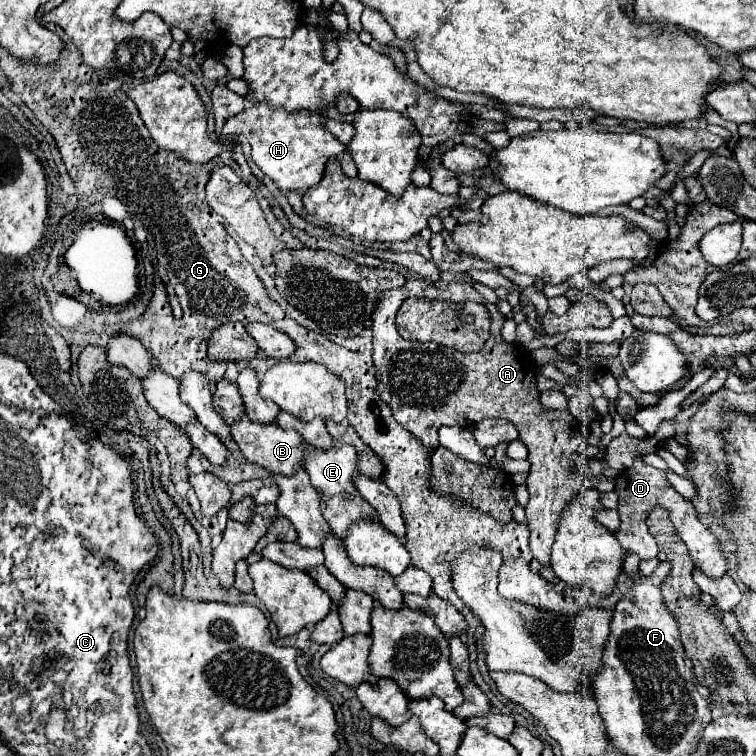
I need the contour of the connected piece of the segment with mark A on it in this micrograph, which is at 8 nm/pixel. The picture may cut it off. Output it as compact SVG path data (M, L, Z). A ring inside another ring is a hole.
M410 280L402 288L380 294L376 302L376 312L372 316L378 394L390 406L394 418L430 452L438 446L434 432L440 426L470 428L486 418L504 418L516 426L516 430L520 432L520 440L528 446L530 462L530 550L534 560L550 568L550 550L558 532L558 522L562 520L562 510L568 506L568 502L574 500L574 490L582 486L582 480L574 480L570 474L570 470L574 468L570 456L574 452L586 450L588 444L570 412L548 412L540 406L540 392L534 378L536 366L532 364L534 360L528 352L504 342L500 334L504 320L506 318L500 314L498 306L486 302L476 292L476 288L464 280L448 284L446 292L438 292L432 282ZM406 298L452 298L454 304L464 304L468 300L480 302L490 312L490 338L486 340L482 350L470 354L440 346L436 342L404 340L396 330L394 316Z

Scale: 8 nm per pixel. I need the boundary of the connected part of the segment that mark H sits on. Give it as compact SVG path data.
M254 104L246 106L238 116L232 116L224 124L222 134L244 136L252 146L252 160L256 162L256 166L268 178L272 178L282 192L290 190L304 192L314 184L318 184L324 174L326 160L330 156L342 158L342 172L346 176L350 178L356 176L356 166L346 146L336 142L336 138L332 138L332 134L324 130L320 118L312 118L310 114L288 114L286 110L272 110L268 108L268 104Z

